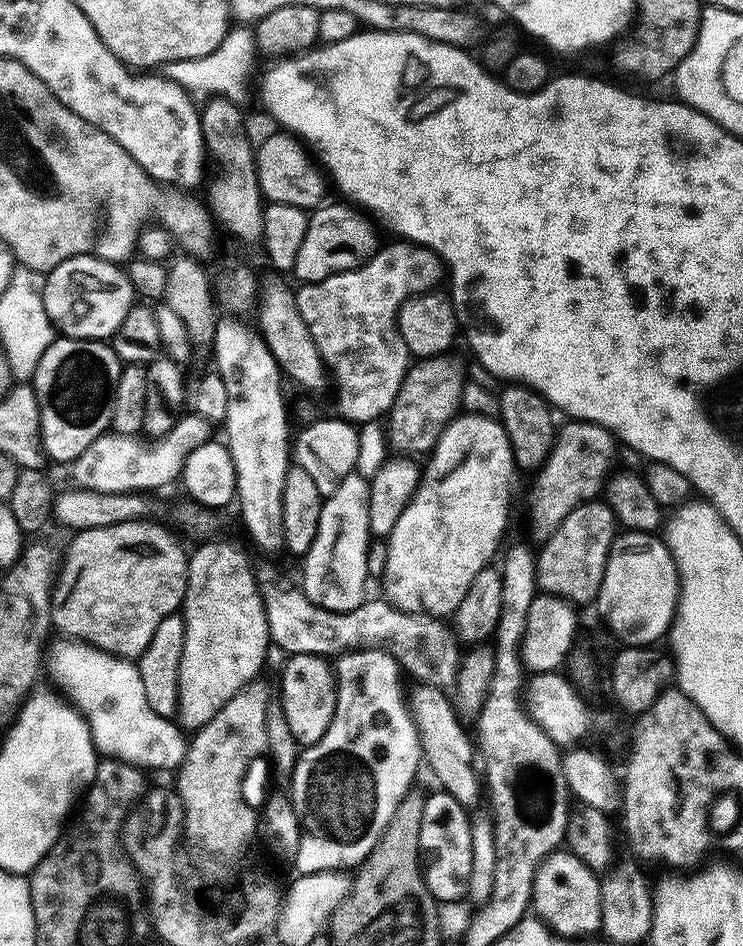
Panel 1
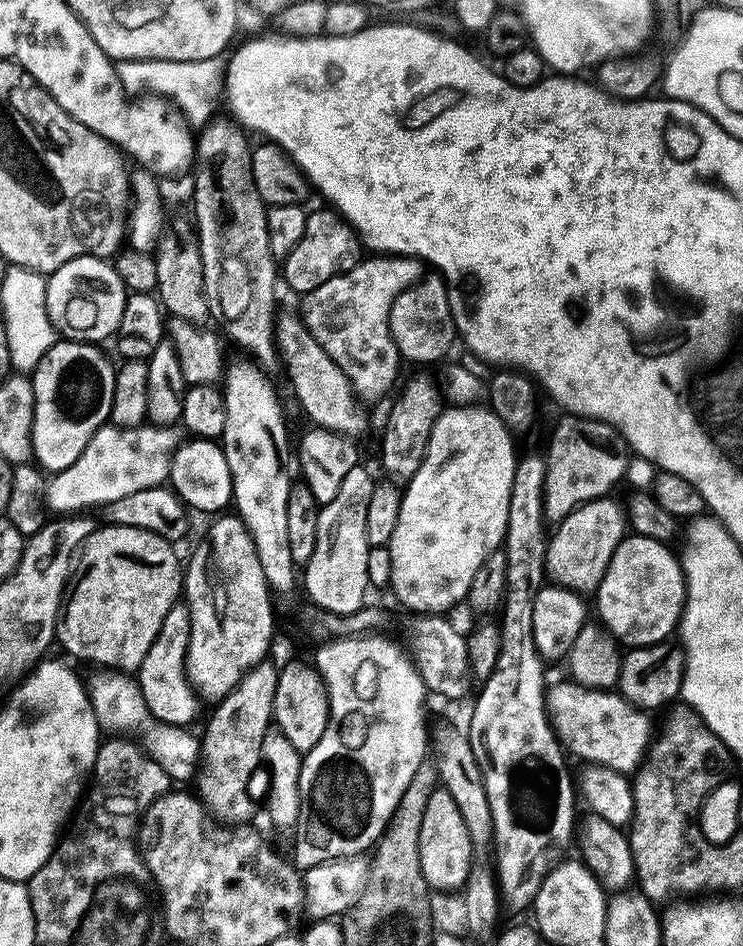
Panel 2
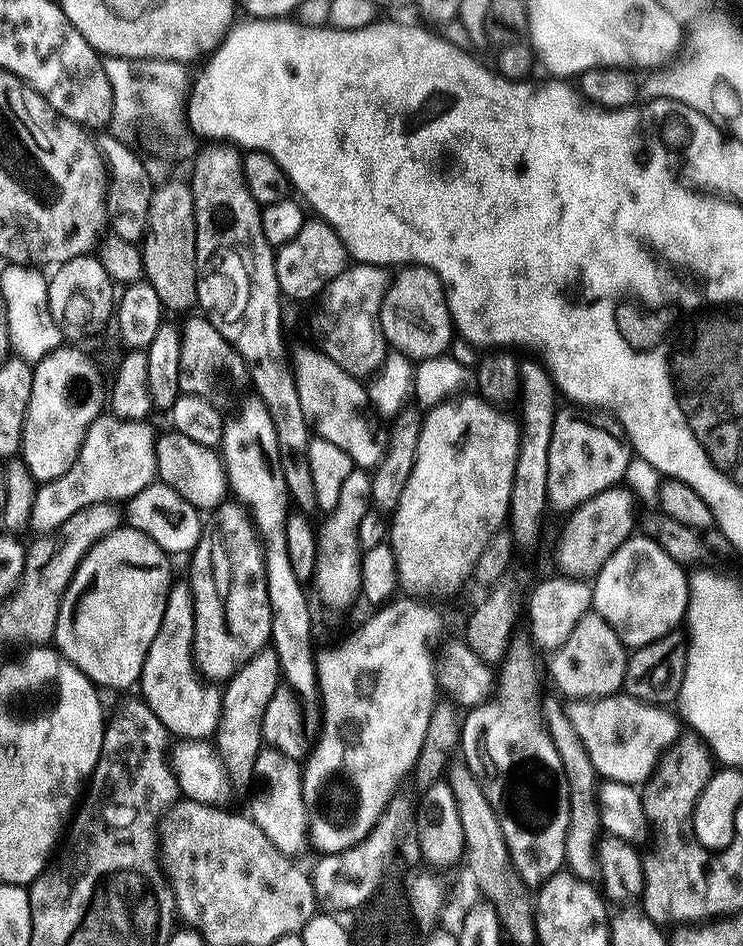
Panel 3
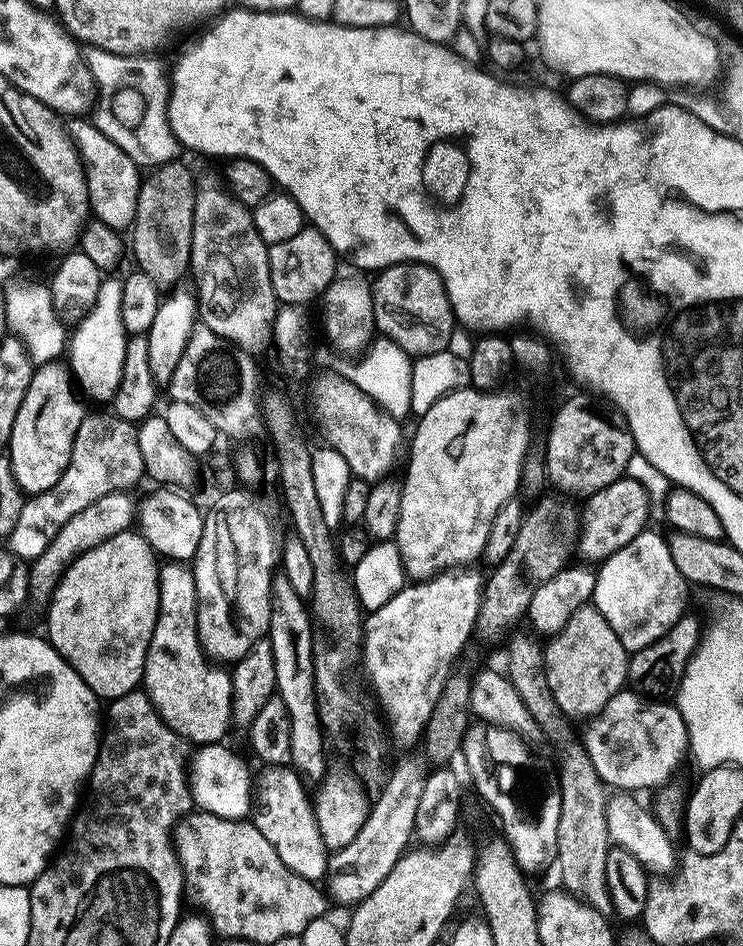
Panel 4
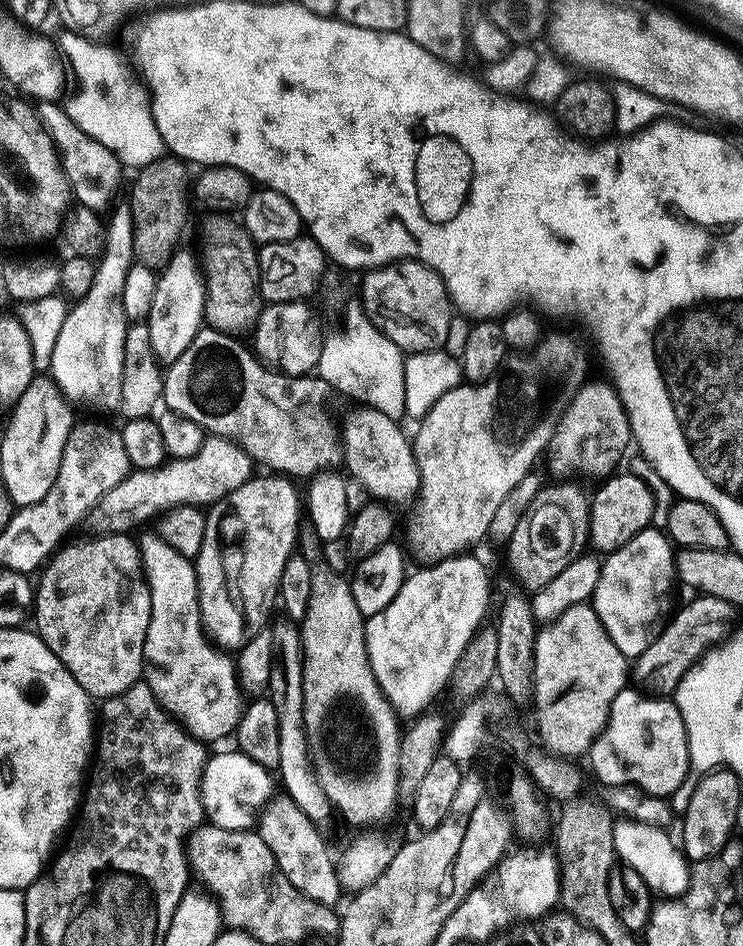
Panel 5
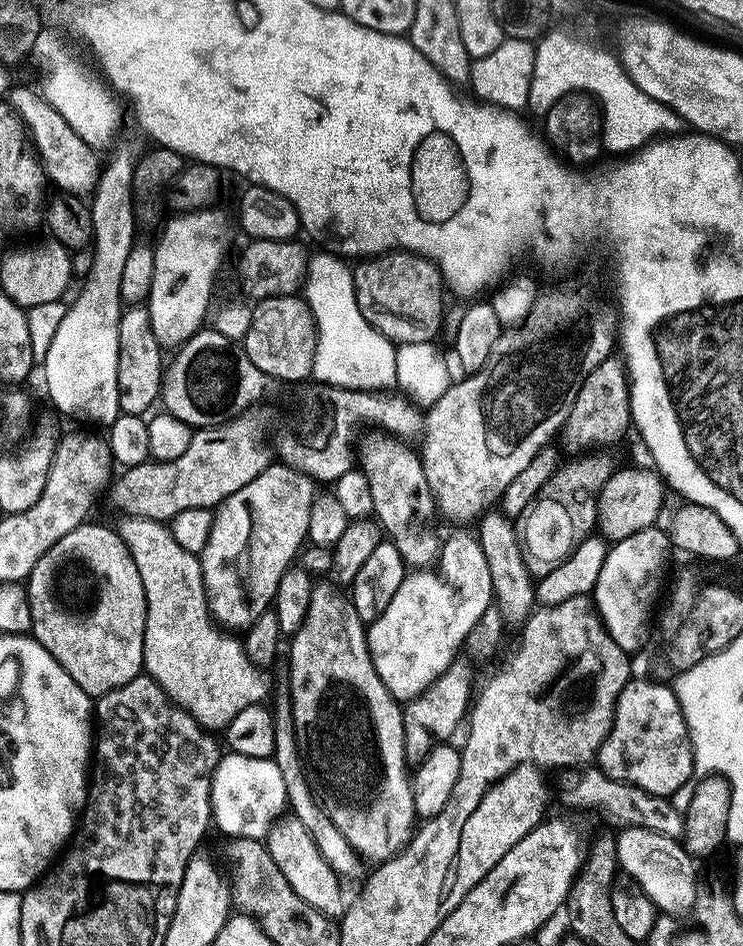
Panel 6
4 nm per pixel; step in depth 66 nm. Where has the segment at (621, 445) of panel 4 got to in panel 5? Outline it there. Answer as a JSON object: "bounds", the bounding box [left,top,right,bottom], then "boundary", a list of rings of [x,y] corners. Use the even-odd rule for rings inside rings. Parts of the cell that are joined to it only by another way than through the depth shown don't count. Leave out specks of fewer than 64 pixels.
{"bounds":[546,379,633,478],"boundary":[[[589,379],[572,392],[567,410],[556,423],[556,433],[546,449],[547,471],[552,471],[556,478],[571,477],[568,476],[571,472],[589,472],[599,478],[607,477],[633,440],[628,412],[620,400],[616,384],[608,380]]]}

